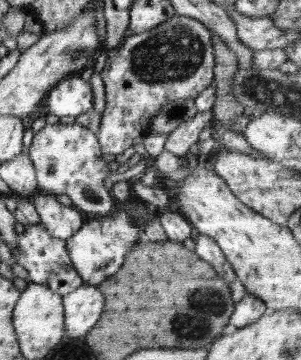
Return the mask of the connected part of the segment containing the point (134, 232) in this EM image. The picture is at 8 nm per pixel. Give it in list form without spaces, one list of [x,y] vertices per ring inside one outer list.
[[[127,209],[115,210],[111,215],[105,217],[87,216],[81,229],[66,240],[67,252],[71,256],[73,267],[83,279],[84,284],[98,286],[121,269],[121,265],[125,263],[125,255],[129,251],[133,251],[135,243],[142,239],[143,224],[135,221],[137,218],[131,217]]]

